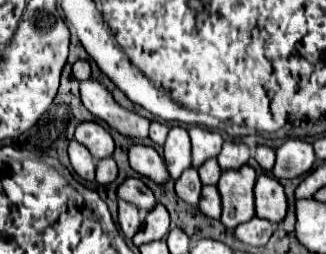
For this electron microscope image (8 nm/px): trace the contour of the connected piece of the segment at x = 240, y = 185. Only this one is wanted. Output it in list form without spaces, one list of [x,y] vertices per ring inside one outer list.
[[[242,166],[240,170],[224,170],[218,182],[222,196],[222,224],[234,230],[238,224],[254,216],[254,182],[256,170]]]

